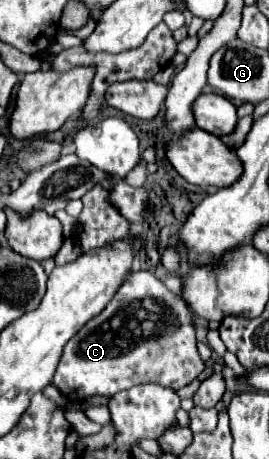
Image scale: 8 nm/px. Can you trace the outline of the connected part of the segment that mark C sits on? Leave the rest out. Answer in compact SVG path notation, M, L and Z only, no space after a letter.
M130 271L122 287L116 291L106 309L92 317L64 347L52 385L70 401L86 401L90 397L112 397L142 383L160 383L180 389L194 381L204 371L204 361L196 349L196 323L188 305L168 291L150 271Z

